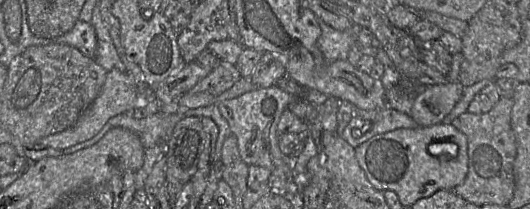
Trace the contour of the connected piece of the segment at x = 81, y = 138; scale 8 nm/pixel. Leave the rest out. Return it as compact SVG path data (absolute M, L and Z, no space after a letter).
M112 69L106 74L106 80L99 96L81 114L75 125L60 133L40 139L34 145L34 149L43 150L51 148L64 150L78 143L87 141L97 135L111 118L123 113L132 113L136 107L144 107L146 104L147 100L138 92L134 78L118 69Z

